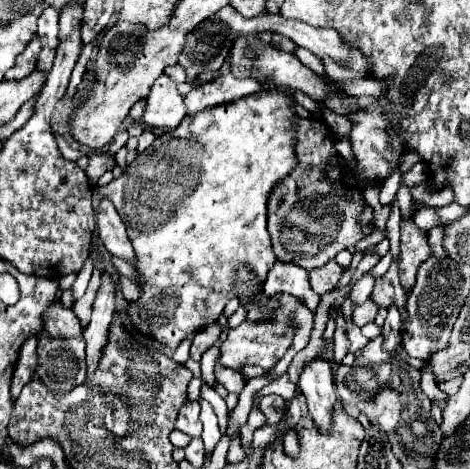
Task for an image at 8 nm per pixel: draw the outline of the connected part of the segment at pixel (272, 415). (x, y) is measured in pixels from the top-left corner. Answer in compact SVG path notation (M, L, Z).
M269 394L269 396L261 396L259 402L257 402L257 406L265 414L267 424L277 424L277 422L283 420L287 402L281 396L277 396L277 394Z

